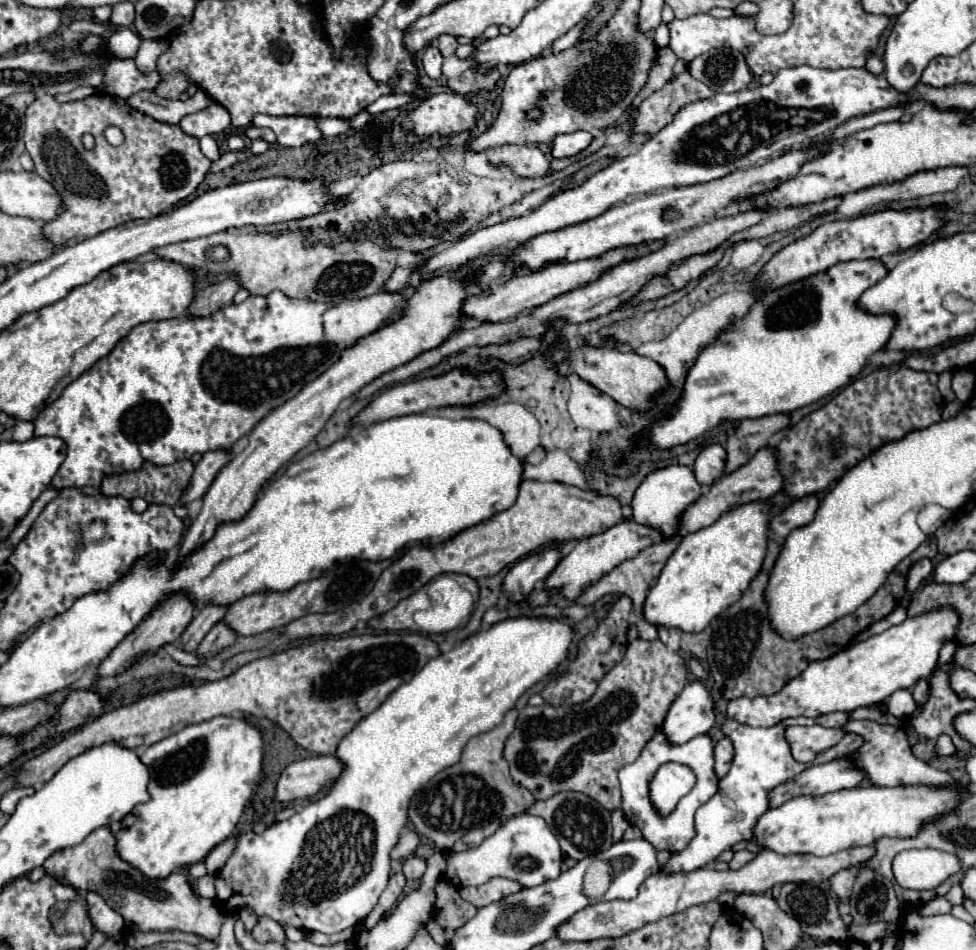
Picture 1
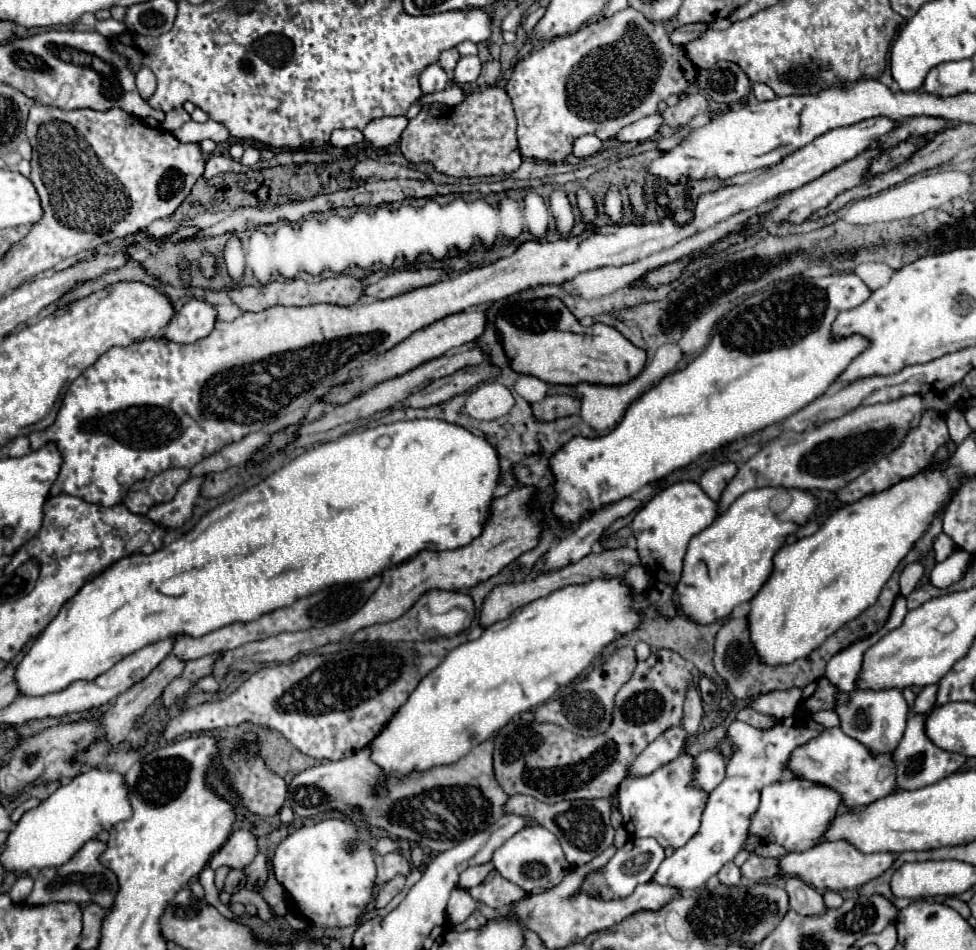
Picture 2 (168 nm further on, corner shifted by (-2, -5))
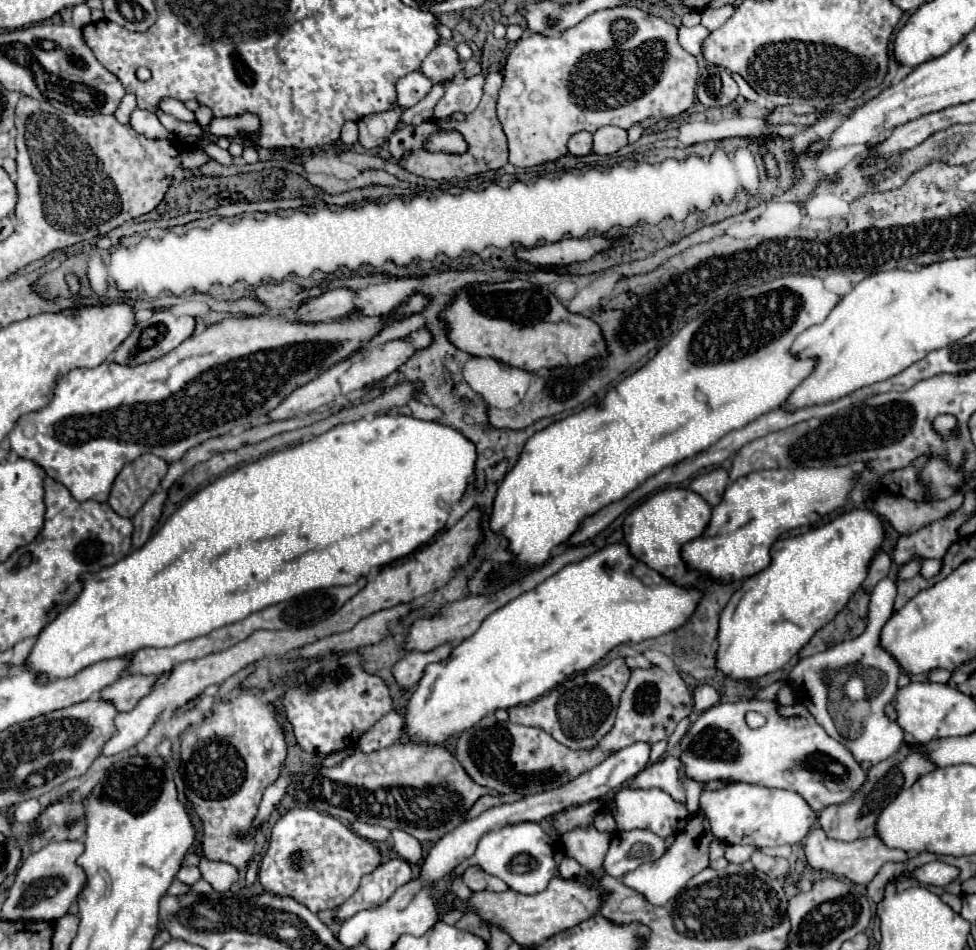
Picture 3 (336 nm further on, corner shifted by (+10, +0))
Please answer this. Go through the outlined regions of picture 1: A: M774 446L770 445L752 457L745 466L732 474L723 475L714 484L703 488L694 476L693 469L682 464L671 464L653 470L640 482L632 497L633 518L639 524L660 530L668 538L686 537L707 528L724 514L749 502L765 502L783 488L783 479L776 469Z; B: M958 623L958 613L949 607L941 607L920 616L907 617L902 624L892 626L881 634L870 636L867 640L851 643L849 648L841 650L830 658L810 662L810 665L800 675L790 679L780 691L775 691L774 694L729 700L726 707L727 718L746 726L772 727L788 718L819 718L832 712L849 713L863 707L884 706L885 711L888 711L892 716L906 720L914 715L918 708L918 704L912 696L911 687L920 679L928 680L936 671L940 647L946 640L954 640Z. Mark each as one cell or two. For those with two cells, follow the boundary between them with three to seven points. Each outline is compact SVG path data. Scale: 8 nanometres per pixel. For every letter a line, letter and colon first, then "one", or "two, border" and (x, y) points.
A: two, border (704, 488), (702, 493), (680, 514), (676, 536)
B: two, border (910, 689), (896, 689), (884, 701), (884, 705)

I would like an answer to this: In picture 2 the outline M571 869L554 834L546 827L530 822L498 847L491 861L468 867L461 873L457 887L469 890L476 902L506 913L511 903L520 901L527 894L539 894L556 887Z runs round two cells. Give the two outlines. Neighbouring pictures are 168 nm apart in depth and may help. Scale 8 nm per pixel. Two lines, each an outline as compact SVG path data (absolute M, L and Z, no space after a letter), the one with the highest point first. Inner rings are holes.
M530 822L527 827L518 831L516 835L512 835L510 839L498 847L494 851L491 861L468 867L461 873L457 887L465 890L472 889L472 887L476 887L476 884L482 883L489 872L498 871L504 879L524 889L526 894L539 894L560 884L571 869L572 867L566 861L562 846L554 834L546 827Z
M498 871L489 872L482 883L469 889L469 893L476 902L482 902L503 913L509 910L511 903L527 896L524 889L504 879Z

